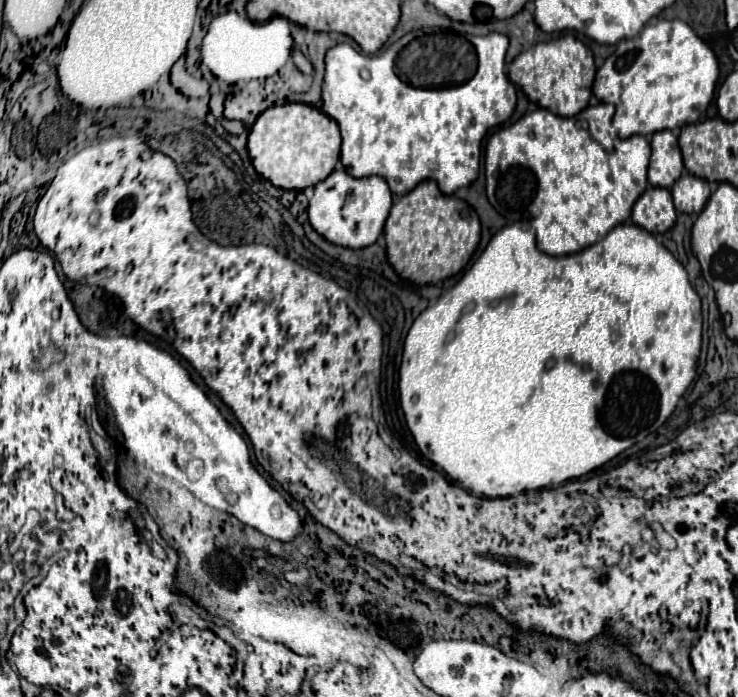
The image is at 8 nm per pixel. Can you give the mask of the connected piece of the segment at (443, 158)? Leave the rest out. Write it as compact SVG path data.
M442 30L410 32L404 38L400 38L396 44L386 48L382 54L374 54L374 56L360 54L350 44L336 44L334 48L330 48L326 52L326 76L324 76L324 86L322 86L322 112L338 122L338 128L342 132L340 160L342 160L346 172L354 178L366 178L366 176L374 176L374 174L384 176L390 190L398 196L410 192L424 178L438 180L444 194L454 194L458 188L472 184L479 175L480 148L482 148L484 136L488 134L488 130L492 130L494 126L508 120L516 108L516 88L508 80L506 70L504 70L506 48L508 48L508 36L498 34L498 32L492 32L488 36L472 36L472 34L456 34L456 32L442 34Z

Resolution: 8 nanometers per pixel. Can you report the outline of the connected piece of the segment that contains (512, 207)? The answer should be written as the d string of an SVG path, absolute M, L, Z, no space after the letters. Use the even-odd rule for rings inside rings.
M596 104L596 106L588 106L588 130L582 130L578 128L576 120L574 118L562 118L562 116L554 116L552 112L544 110L544 108L538 108L526 116L522 116L516 124L508 126L508 128L502 128L498 132L494 132L486 144L486 160L484 160L484 168L486 168L486 194L488 194L488 200L490 204L496 208L498 214L502 214L506 220L510 222L520 222L522 214L530 218L530 222L534 220L536 226L554 226L556 228L556 254L550 254L550 256L564 256L564 254L574 254L574 252L580 252L592 244L596 244L600 238L604 238L604 234L608 234L608 230L612 230L614 226L626 222L630 218L630 210L632 210L632 204L636 202L636 198L646 190L648 186L648 178L646 178L646 168L648 168L648 158L650 158L650 144L644 136L630 136L628 140L614 140L610 138L608 134L608 128L610 128L610 120L612 120L612 110L610 110L610 116L608 116L608 108L610 104ZM624 142L624 158L620 154L620 144Z

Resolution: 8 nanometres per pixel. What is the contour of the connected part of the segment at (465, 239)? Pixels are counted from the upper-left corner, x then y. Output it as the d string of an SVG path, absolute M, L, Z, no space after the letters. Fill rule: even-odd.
M422 182L392 206L384 236L386 254L398 275L414 284L436 284L458 274L471 260L480 242L480 220L470 204L444 196L434 182Z

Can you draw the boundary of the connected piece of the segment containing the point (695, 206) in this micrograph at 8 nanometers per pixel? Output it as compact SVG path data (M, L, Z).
M682 174L672 186L672 198L678 212L696 214L704 208L710 196L710 184L698 176Z

